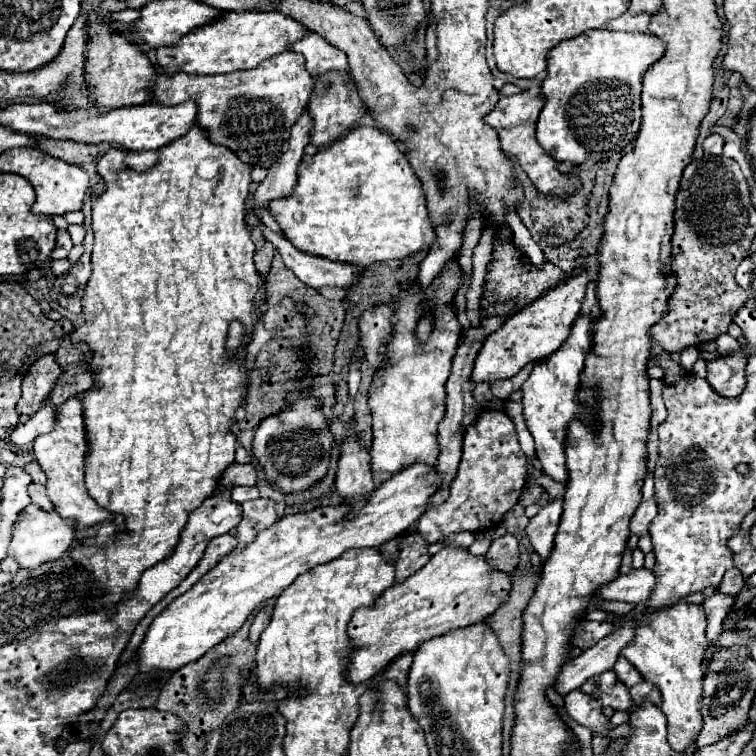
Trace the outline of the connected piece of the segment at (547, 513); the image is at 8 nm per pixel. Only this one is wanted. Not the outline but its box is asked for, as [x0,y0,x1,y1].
[527,496,563,560]

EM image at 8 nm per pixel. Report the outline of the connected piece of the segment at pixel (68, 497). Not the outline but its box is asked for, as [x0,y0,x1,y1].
[33,398,123,530]

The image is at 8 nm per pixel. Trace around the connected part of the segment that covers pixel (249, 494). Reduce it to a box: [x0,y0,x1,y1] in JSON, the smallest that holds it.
[231,486,259,504]

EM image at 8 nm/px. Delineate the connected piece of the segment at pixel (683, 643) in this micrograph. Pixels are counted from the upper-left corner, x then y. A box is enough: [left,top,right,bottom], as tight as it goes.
[621,600,707,752]

